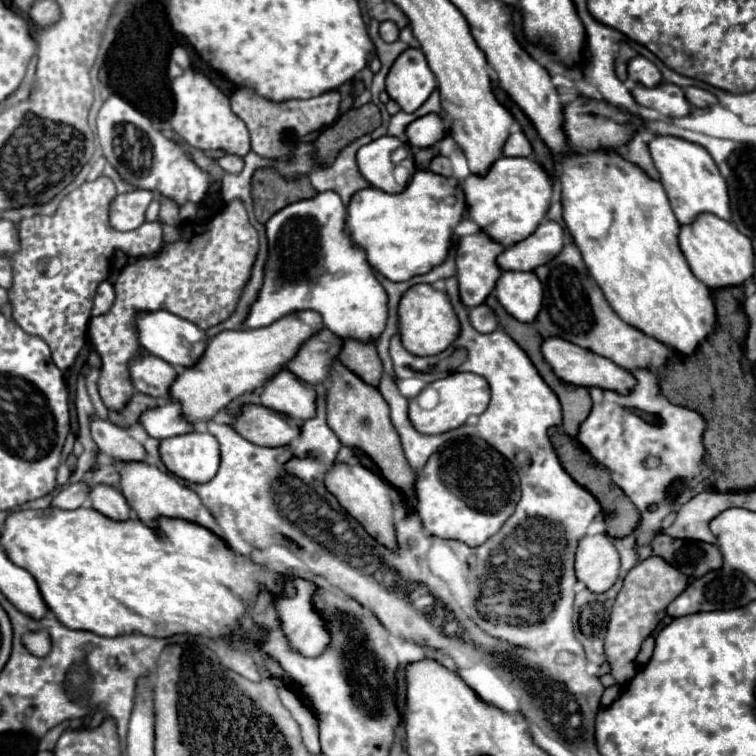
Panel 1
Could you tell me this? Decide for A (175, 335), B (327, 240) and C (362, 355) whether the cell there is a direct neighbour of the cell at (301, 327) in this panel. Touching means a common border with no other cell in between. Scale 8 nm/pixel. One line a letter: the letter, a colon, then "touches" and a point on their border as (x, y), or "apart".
A: touches (197, 358)
B: touches (287, 314)
C: apart

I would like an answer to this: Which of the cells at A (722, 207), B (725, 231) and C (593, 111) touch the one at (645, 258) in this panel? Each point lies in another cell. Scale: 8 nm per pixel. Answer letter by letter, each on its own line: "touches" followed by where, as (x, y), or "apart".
A: touches (669, 201)
B: touches (688, 263)
C: touches (592, 150)

